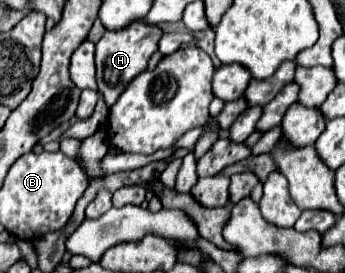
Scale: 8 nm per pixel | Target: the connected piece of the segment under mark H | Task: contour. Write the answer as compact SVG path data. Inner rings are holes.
M142 19L130 23L124 29L106 31L102 35L102 39L96 43L96 83L108 107L120 97L126 85L146 69L148 59L158 49L158 41L162 35L164 31L160 27L150 27L148 23L142 23Z

